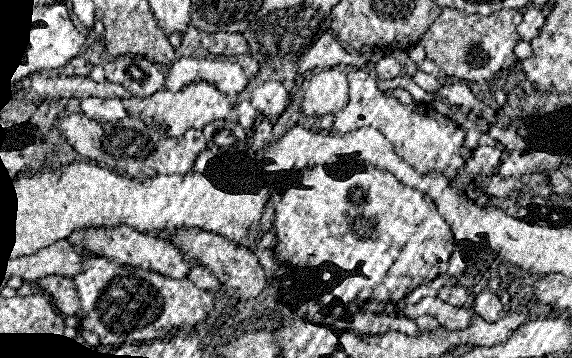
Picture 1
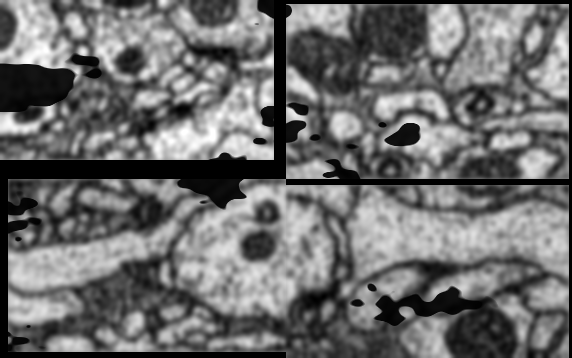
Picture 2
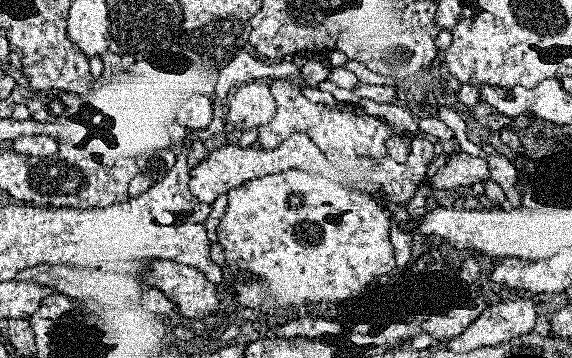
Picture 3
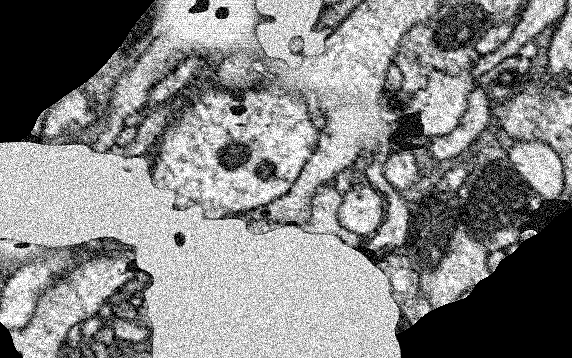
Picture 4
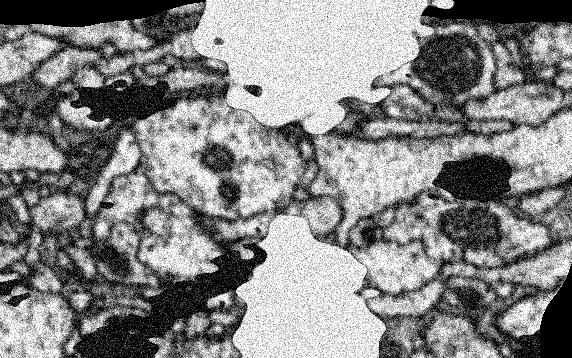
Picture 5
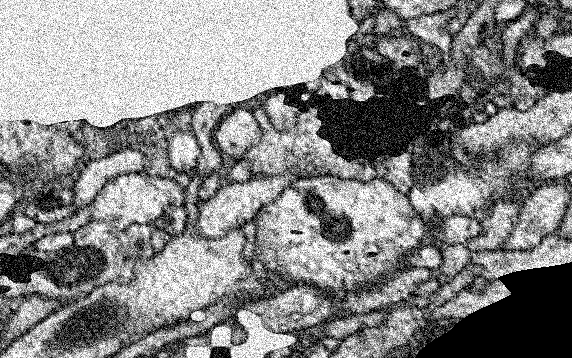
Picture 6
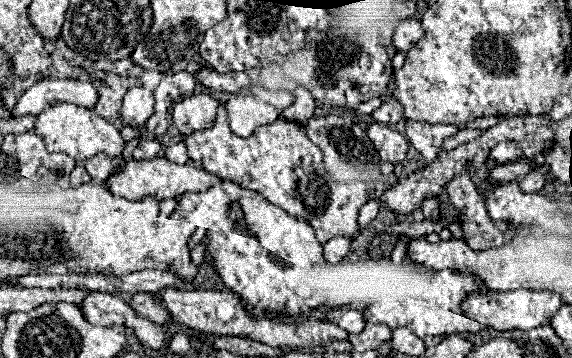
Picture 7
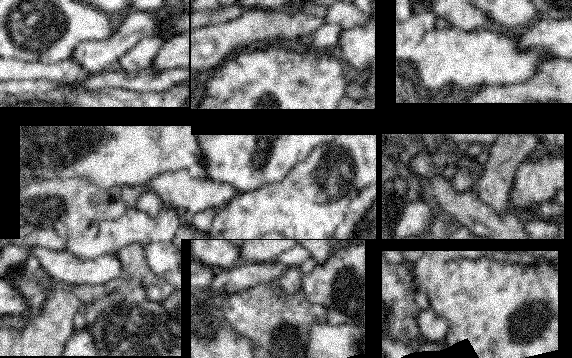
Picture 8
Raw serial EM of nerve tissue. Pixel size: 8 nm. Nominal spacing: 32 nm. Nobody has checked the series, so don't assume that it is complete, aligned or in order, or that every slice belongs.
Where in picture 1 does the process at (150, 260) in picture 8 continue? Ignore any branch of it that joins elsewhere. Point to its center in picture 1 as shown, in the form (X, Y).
(271, 99)

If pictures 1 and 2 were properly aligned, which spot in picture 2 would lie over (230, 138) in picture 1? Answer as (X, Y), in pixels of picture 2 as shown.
(384, 169)

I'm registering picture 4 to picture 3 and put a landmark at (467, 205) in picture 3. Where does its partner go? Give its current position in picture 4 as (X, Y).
(134, 281)

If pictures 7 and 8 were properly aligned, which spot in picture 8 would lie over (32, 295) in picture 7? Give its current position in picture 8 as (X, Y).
(19, 73)

